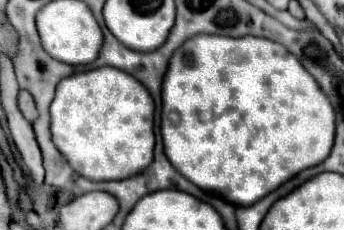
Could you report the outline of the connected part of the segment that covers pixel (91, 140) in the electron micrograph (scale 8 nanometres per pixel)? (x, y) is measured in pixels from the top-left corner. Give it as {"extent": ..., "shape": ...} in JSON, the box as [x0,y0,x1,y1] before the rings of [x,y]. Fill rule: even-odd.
{"extent":[50,66,154,182],"shape":[[[114,66],[76,72],[56,86],[50,104],[50,132],[58,152],[76,174],[94,182],[124,180],[152,162],[154,102],[136,78]]]}

